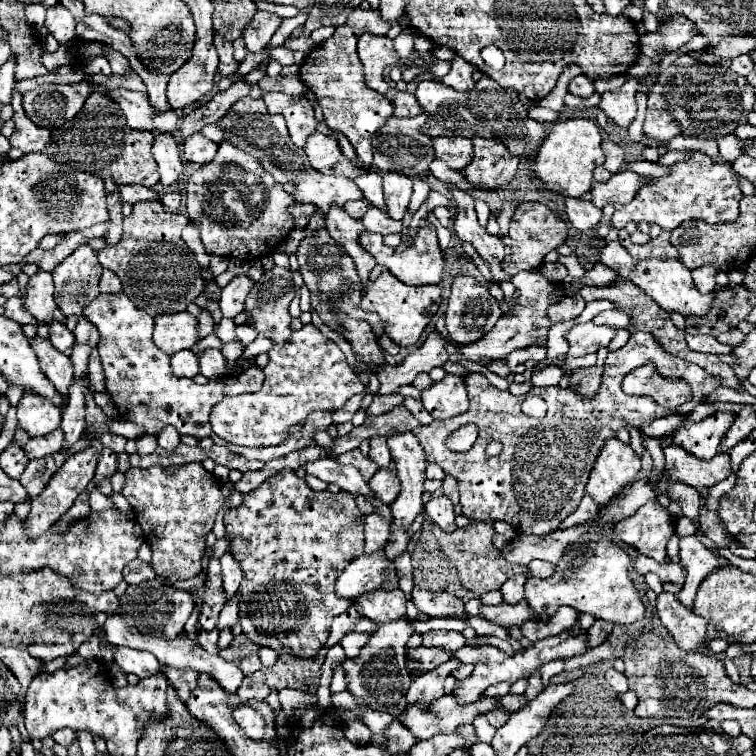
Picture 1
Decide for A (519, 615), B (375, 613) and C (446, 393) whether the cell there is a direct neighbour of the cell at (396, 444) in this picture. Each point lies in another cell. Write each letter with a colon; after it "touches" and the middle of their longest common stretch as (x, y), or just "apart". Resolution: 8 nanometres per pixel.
A: apart
B: touches (388, 589)
C: apart

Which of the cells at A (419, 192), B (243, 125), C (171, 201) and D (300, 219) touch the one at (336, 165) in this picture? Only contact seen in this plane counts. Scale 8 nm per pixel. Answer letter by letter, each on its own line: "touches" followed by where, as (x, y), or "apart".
A: apart
B: touches (321, 172)
C: apart
D: apart

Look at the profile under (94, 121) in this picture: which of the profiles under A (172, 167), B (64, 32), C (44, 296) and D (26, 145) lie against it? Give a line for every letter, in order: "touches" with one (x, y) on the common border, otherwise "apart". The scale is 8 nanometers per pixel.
A: touches (154, 159)
B: apart
C: apart
D: touches (50, 141)

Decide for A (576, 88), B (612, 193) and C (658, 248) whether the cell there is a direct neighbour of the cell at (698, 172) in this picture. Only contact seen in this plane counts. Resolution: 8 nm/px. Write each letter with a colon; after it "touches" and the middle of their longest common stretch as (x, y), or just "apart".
A: apart
B: touches (635, 196)
C: touches (665, 229)

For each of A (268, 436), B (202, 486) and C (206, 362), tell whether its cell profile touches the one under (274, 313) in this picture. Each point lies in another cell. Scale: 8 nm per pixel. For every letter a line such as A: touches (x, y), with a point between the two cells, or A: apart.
A: touches (287, 342)
B: apart
C: apart

